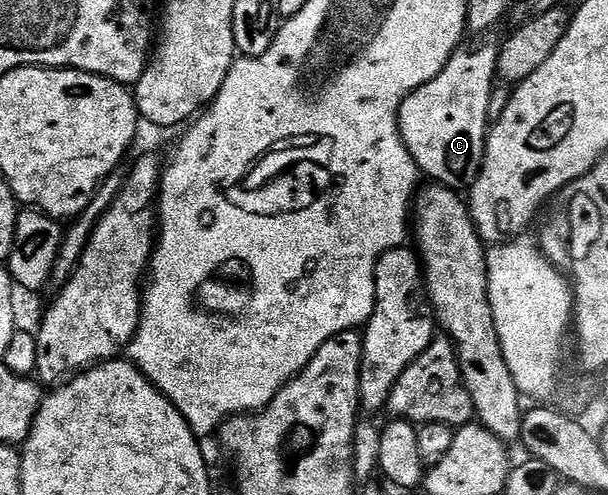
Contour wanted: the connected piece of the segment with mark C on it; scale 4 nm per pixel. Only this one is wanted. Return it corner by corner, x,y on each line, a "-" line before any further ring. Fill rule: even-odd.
459,46
435,79
413,91
398,114
402,140
419,172
435,184
455,189
473,187
482,168
490,123
488,101
498,73
497,46
466,46

